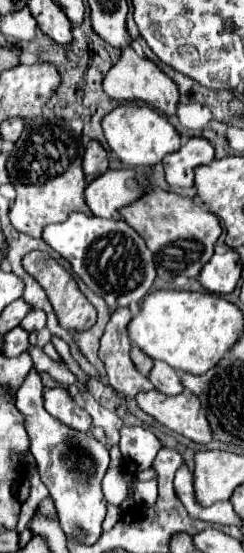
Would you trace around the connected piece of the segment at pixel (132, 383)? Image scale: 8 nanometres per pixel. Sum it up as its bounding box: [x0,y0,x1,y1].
[100,308,154,398]

